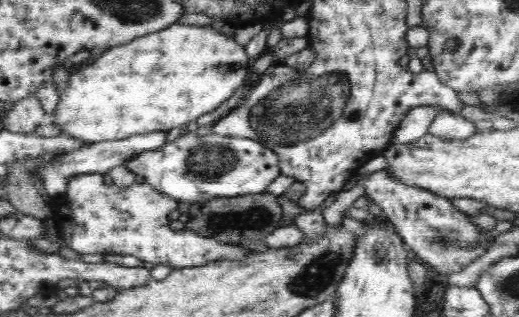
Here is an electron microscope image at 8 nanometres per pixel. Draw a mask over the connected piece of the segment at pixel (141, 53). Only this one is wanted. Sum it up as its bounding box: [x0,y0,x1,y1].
[52,22,252,143]

